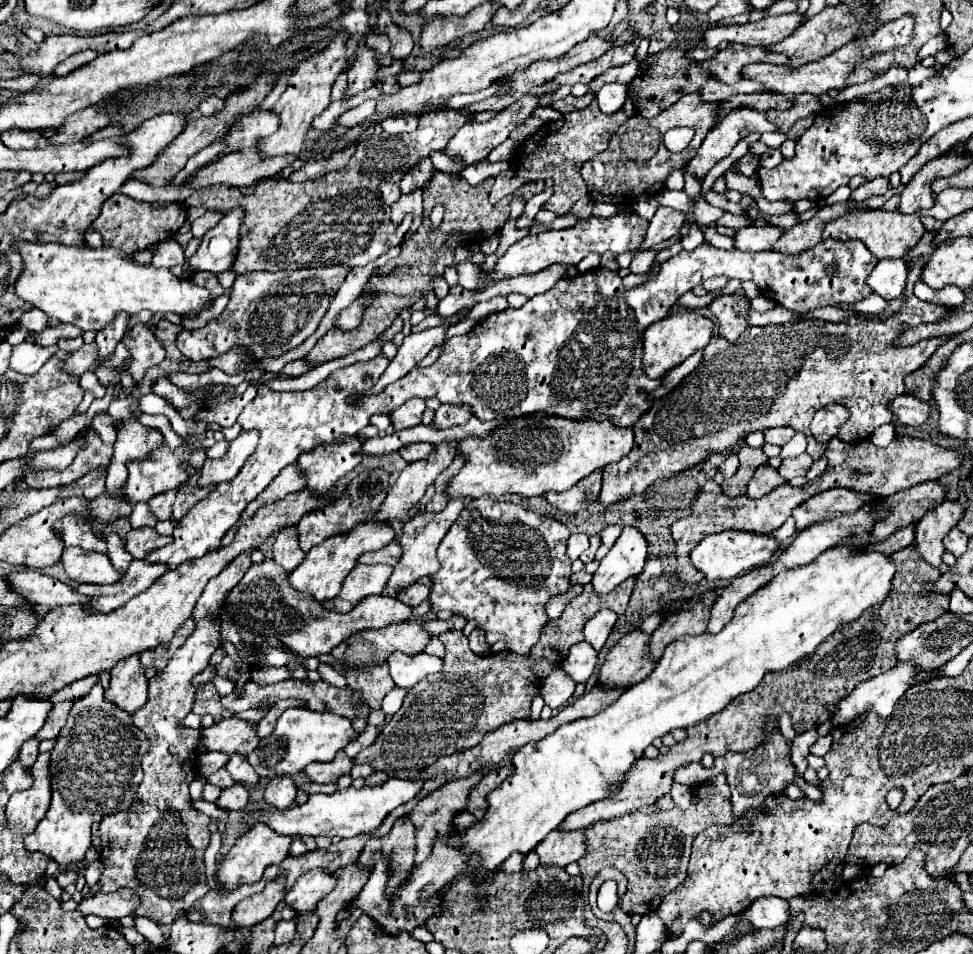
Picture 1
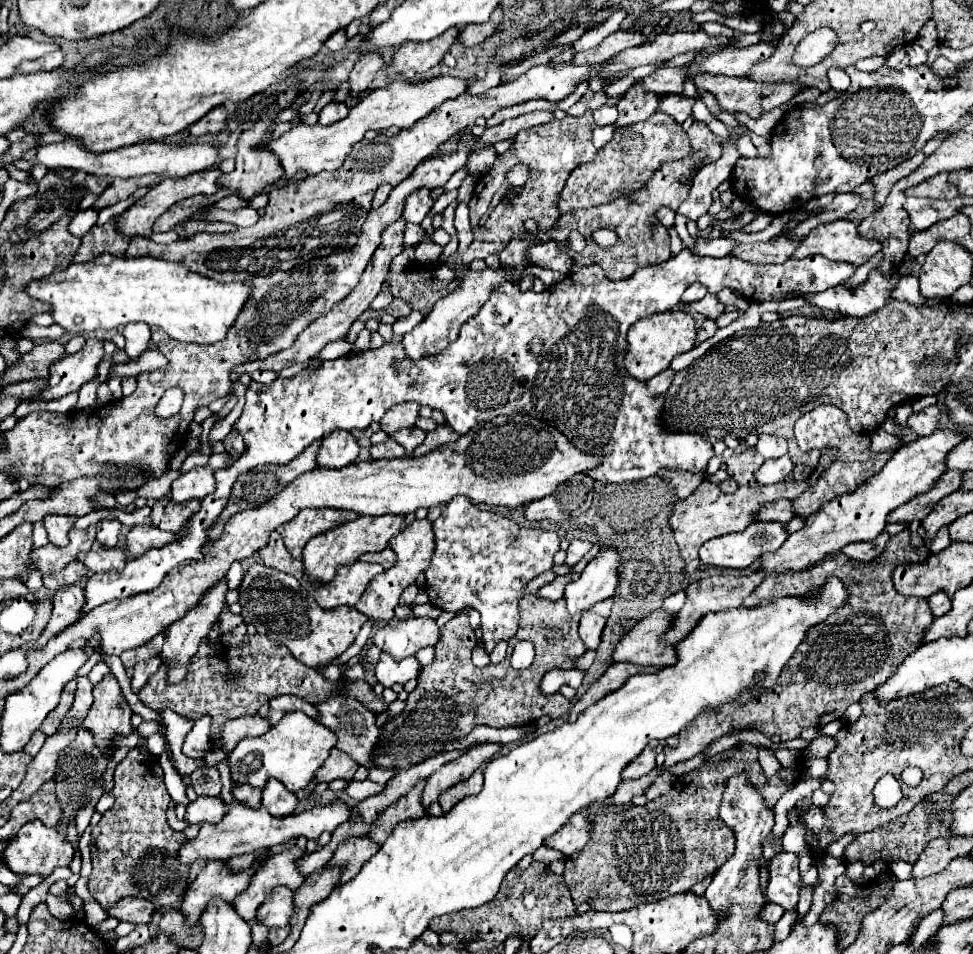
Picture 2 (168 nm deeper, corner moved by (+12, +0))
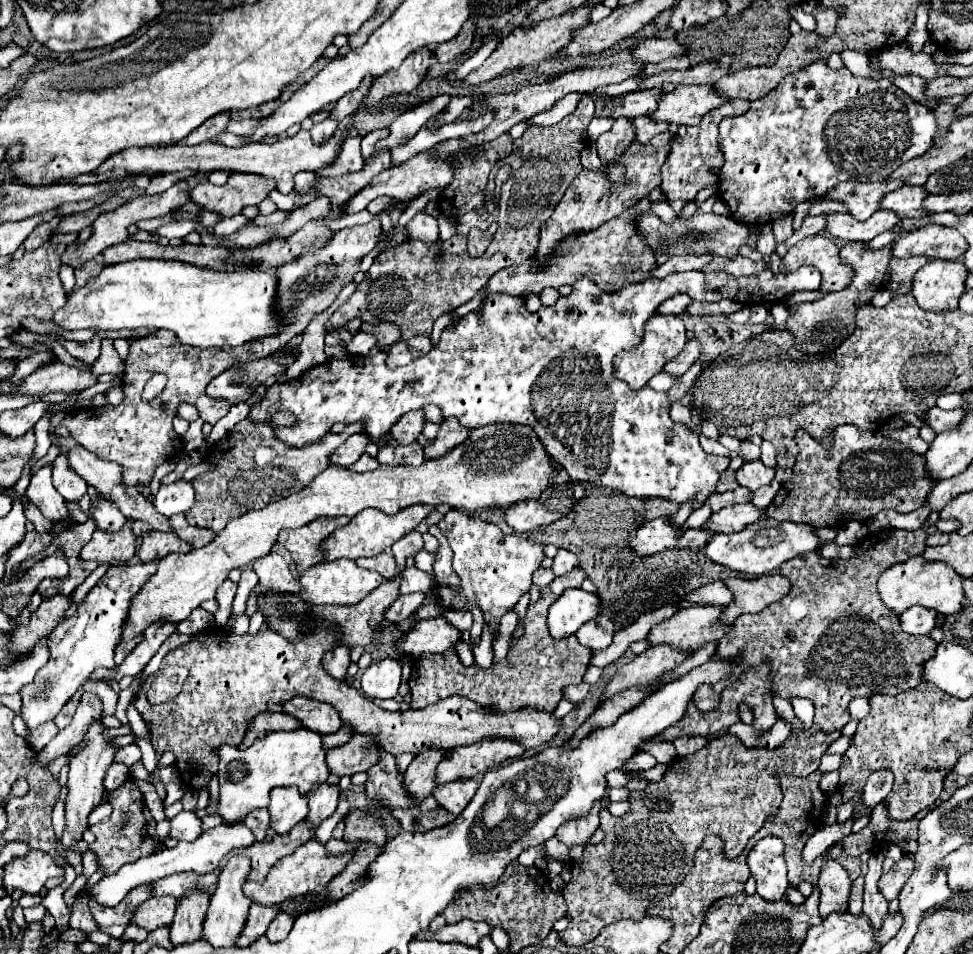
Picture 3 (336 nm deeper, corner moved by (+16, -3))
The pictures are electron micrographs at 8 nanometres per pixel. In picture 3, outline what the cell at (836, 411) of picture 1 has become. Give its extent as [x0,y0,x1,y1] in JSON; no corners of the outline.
[768,425,934,527]

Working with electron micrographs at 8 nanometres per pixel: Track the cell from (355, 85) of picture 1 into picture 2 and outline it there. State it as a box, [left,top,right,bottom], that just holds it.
[318,102,348,126]

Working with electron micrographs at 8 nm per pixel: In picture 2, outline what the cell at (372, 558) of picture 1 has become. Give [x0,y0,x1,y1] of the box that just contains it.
[360,548,396,570]

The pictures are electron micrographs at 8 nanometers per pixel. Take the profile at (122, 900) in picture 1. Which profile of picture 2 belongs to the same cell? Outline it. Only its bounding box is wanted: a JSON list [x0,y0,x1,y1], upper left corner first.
[108,898,156,924]

